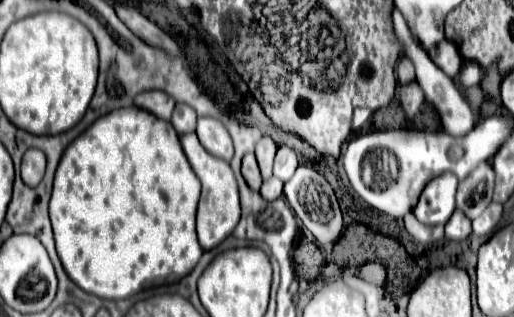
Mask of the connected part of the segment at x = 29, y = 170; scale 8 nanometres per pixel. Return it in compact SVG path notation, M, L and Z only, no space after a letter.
M27 149L21 163L21 179L29 187L37 187L45 175L45 153L41 149Z

